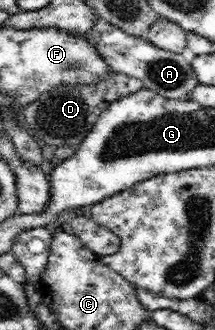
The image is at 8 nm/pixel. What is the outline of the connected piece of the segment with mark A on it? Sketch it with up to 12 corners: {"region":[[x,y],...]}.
{"region":[[98,18],[86,35],[111,71],[167,99],[199,82],[181,53]]}

